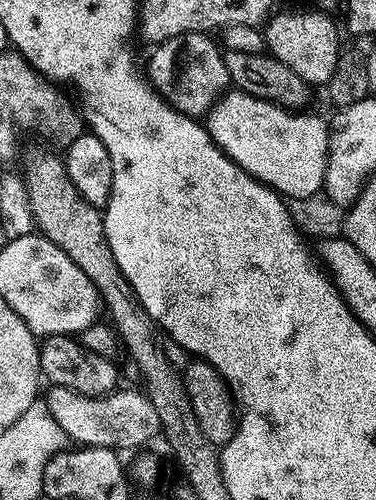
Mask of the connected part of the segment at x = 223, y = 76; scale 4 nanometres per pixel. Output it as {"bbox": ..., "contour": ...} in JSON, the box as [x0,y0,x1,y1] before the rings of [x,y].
{"bbox":[148,31,231,117],"contour":[[[183,31],[153,48],[148,77],[155,90],[178,111],[191,117],[206,117],[231,86],[225,54],[201,31]]]}

